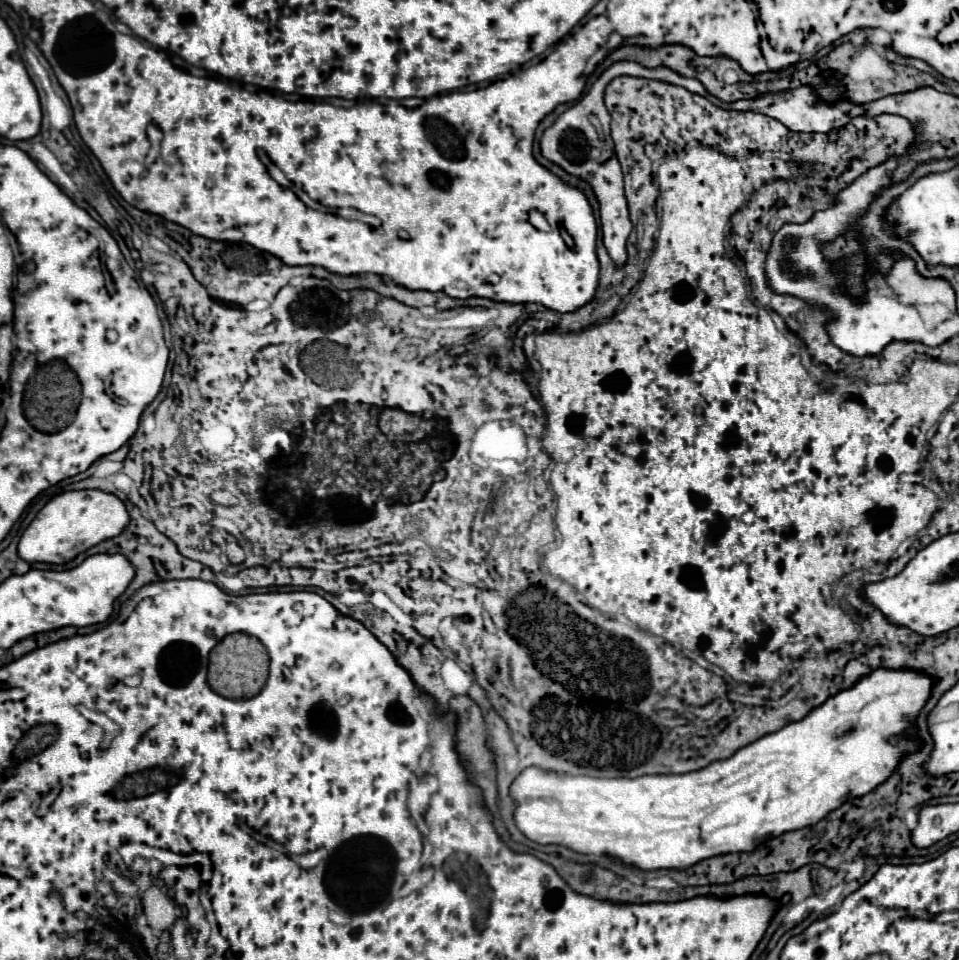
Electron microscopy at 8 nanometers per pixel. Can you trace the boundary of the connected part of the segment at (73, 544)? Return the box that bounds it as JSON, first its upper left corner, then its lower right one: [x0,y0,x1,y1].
[18,489,130,565]

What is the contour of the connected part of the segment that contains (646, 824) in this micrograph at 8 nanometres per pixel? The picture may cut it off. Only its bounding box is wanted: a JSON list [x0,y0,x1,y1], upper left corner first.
[510,669,934,871]

